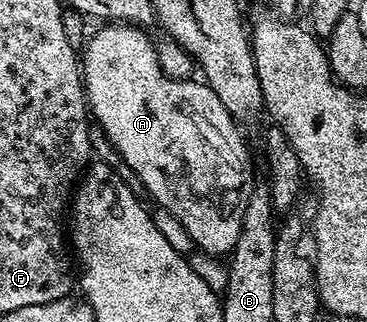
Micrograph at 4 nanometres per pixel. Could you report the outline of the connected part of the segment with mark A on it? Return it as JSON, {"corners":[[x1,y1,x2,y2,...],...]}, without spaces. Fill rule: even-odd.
{"corners":[[108,22,100,27,103,28,88,41,87,52,81,55,83,90,90,118,103,126,124,165,143,182,144,189,156,199,154,202,169,209,189,229,196,248,207,255,226,256,237,245,253,186,251,159,239,136,240,128,206,82,194,83,191,77,171,79,162,71,156,44,142,26]]}

